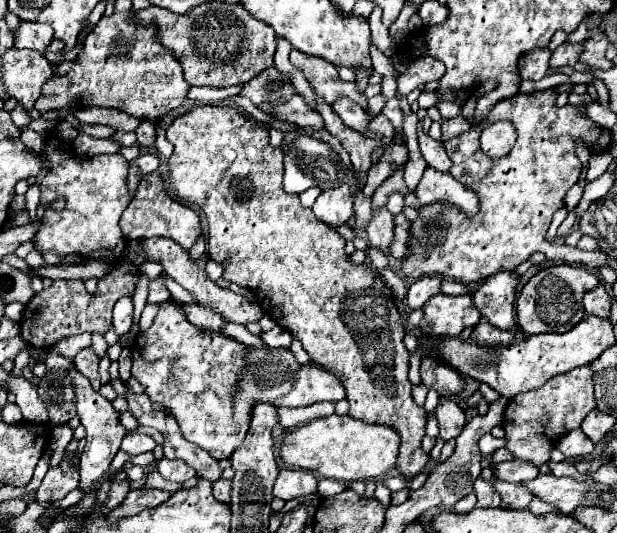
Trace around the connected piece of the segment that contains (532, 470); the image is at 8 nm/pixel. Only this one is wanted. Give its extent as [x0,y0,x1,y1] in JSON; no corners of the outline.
[493,459,539,483]

